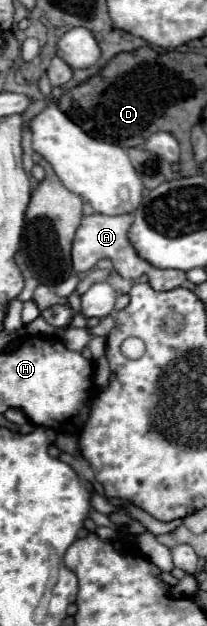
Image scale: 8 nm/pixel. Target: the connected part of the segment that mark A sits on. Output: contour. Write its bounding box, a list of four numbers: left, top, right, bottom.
[73,213,155,279]

